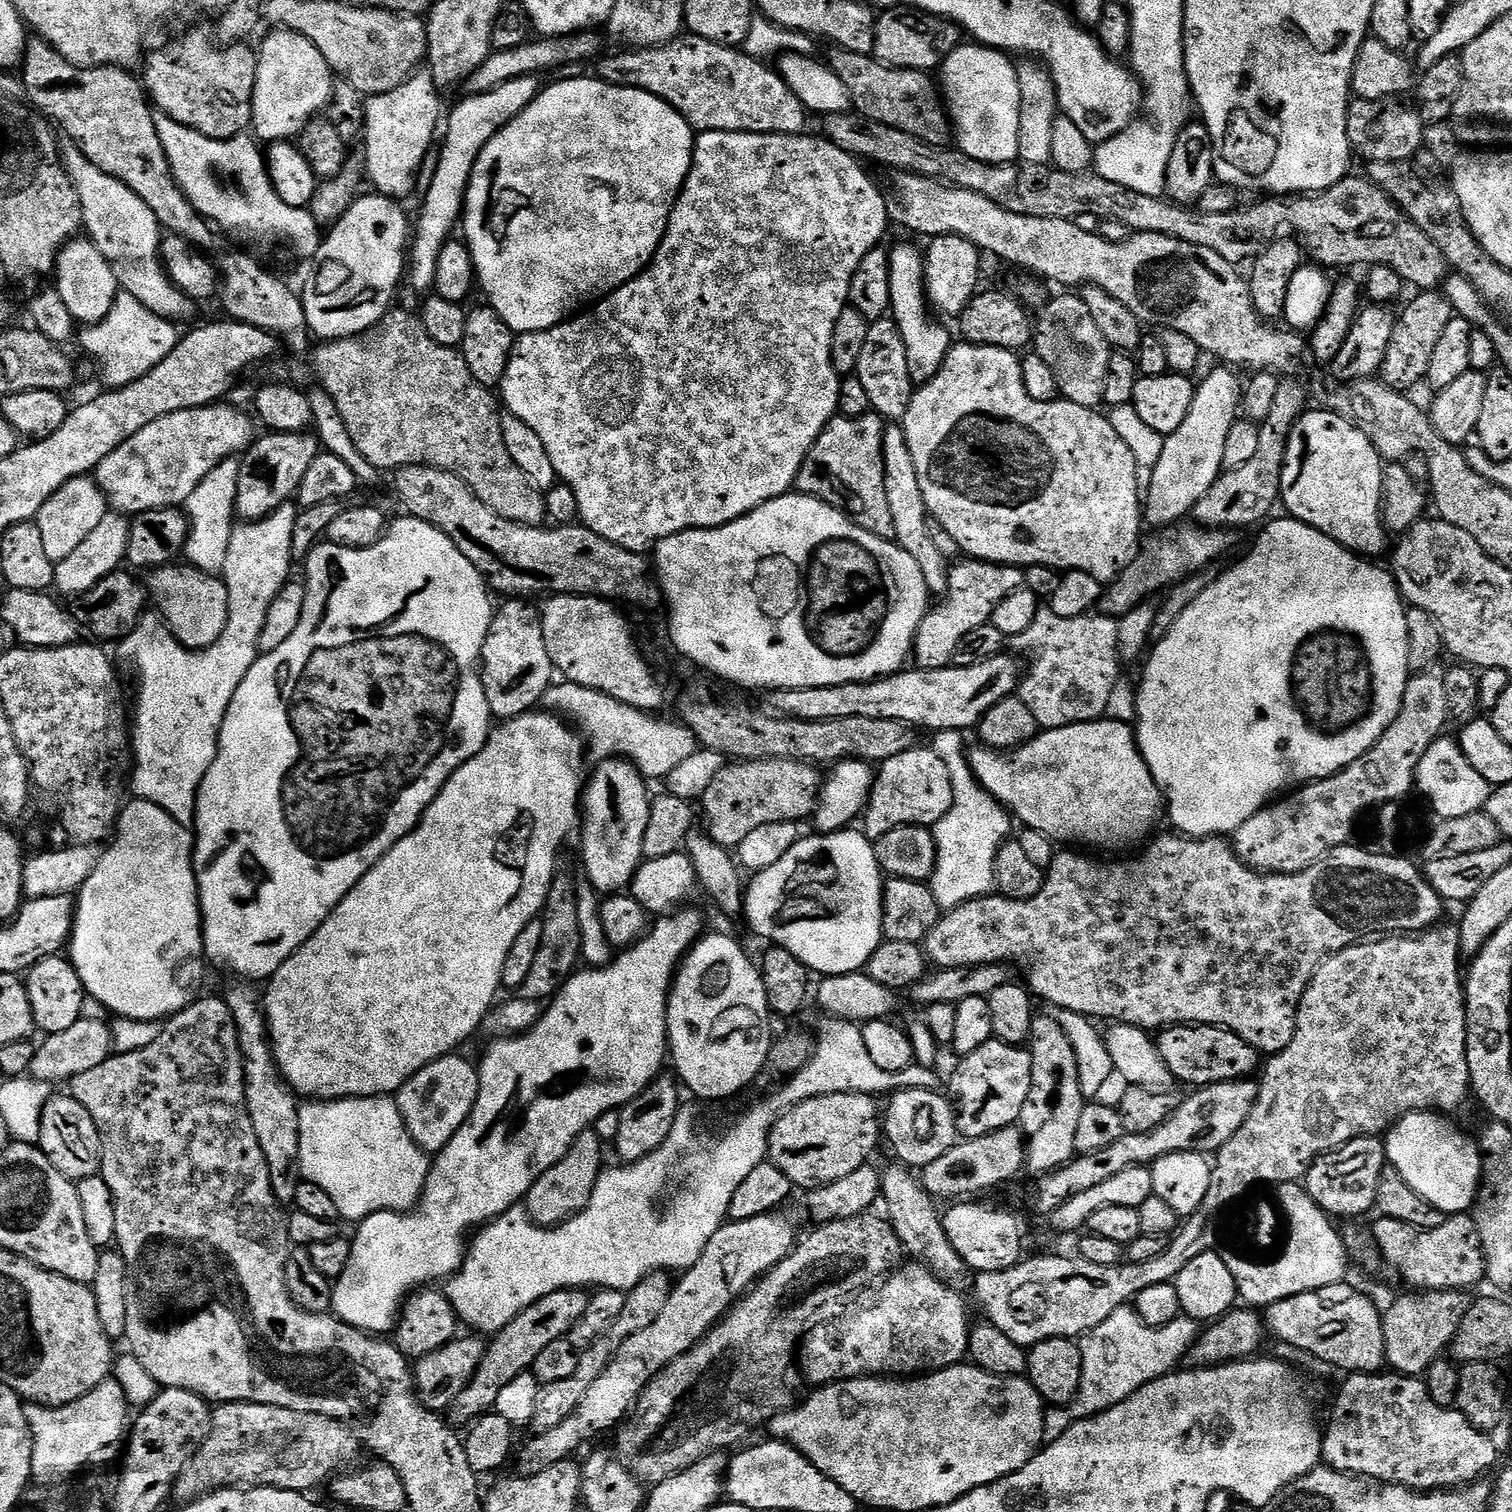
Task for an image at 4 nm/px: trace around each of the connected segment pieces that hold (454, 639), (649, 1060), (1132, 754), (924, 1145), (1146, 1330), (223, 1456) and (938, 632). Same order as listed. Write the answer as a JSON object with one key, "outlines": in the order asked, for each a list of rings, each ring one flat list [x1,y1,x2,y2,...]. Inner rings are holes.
{"outlines":[[[404,514,401,520,396,520,387,525,386,531,380,537,378,550,361,550,359,548,343,548,331,542,320,542,312,549,306,559,308,565,308,581,304,584,304,605,300,608,300,621,296,624,296,629,277,646,273,652,265,651,254,662,254,666,250,666,250,674,246,674,246,678,242,678,242,686,238,686,238,690,234,690,234,698,230,702,230,706,226,710,226,718,222,722,222,730,220,731,220,741,218,742,218,750,214,762,210,766,210,770,206,774,206,778,202,778,202,786,198,790,198,798,196,799,196,819,194,821,194,847,192,849,192,868,196,872,196,891,200,894,200,915,202,917,202,931,204,934,204,954,209,961,212,960,220,968,225,968,231,975,236,978,243,978,249,982,267,982,272,979,272,975,278,971,284,963,290,959,303,944,308,941,314,933,322,926,322,922,326,922,326,918,340,905,342,898,346,898,346,894,350,894,350,890,354,890,354,886,358,886,358,882,362,882,362,878,370,871,379,860,388,853,391,848,397,844,402,838,406,838,419,824,423,818,424,812,434,802,434,798,443,790,445,782,447,782,455,772,462,767,470,758,474,758,474,754,478,754,484,749,484,744,488,741,490,731,490,713,488,703,486,702,486,694,484,687,480,681,480,651,484,645,484,640,488,636,488,631,492,625,494,615,494,603,488,597,490,593,489,585,486,583,484,576,470,562,470,558,466,558,466,554,462,554,462,550,458,550,458,546,454,546,454,542,446,534,442,534,442,530,438,530,432,524,426,523,424,520,417,520,411,514]],[[692,906,685,907,675,914,659,917,649,927,646,935,630,948,623,949,609,964,603,968,585,967,583,970,573,972,568,981,560,987,560,991,552,997,550,1003,541,1011,540,1017,536,1020,533,1028,527,1028,525,1032,515,1036,502,1036,491,1041,492,1045,488,1048,488,1053,481,1060,478,1060,478,1071,480,1073,480,1089,478,1098,474,1102,474,1110,470,1110,470,1118,462,1122,462,1126,450,1138,450,1142,441,1152,435,1153,428,1169,428,1181,424,1187,424,1192,420,1196,420,1203,415,1208,403,1213,394,1212,375,1212,372,1216,367,1216,359,1221,356,1236,351,1237,352,1253,350,1262,346,1262,346,1270,332,1285,332,1307,331,1311,342,1322,354,1326,358,1330,369,1334,388,1334,396,1327,396,1321,400,1315,400,1309,409,1295,433,1282,447,1281,456,1275,464,1265,466,1255,466,1241,469,1239,473,1230,493,1221,497,1216,501,1216,506,1210,517,1207,527,1197,528,1192,570,1150,570,1146,582,1135,595,1125,602,1114,614,1112,624,1107,646,1086,651,1084,657,1076,661,1075,663,1064,666,1064,666,1053,668,1047,668,991,672,988,672,982,676,975,676,970,680,966,681,960,688,955,688,951,693,944,700,939,705,931,704,920,692,909]],[[1115,718,1049,728,1041,731,1033,740,1027,740,1022,747,1011,750,976,746,967,753,966,759,977,782,1003,804,1019,823,1021,820,1024,828,1038,830,1064,846,1101,848,1104,854,1120,854,1123,848,1132,848,1140,843,1143,845,1157,831,1156,823,1160,816,1162,820,1166,812,1164,794,1154,782,1140,747,1136,745,1133,725,1123,724]],[[901,1088,893,1091,887,1097,888,1108,882,1112,882,1132,886,1137,886,1144,892,1147,892,1152,897,1161,908,1165,913,1170,923,1170,926,1166,930,1166,930,1162,934,1162,937,1158,942,1158,942,1154,946,1154,946,1150,958,1143,958,1133,956,1130,956,1112,952,1109,952,1101,947,1095,941,1094,939,1091,930,1088]],[[1125,1306,1114,1310,1106,1322,1102,1322,1094,1331,1087,1333,1080,1344,1082,1354,1082,1382,1078,1394,1069,1404,1052,1406,1044,1414,1044,1439,1051,1442,1062,1438,1070,1426,1074,1426,1080,1420,1091,1416,1097,1416,1100,1412,1110,1410,1118,1406,1130,1394,1137,1392,1143,1384,1149,1384,1158,1379,1159,1376,1166,1376,1177,1367,1179,1360,1183,1361,1196,1342,1198,1335,1197,1321,1191,1320,1189,1316,1181,1314,1177,1320,1170,1322,1161,1328,1151,1328,1142,1322,1142,1318,1136,1312,1135,1307]],[[222,1404,219,1405,212,1413,212,1429,206,1438,206,1442,202,1442,202,1446,194,1454,194,1458,190,1458,190,1462,186,1464,186,1470,182,1470,182,1474,177,1478,176,1485,172,1488,172,1496,180,1499,180,1502,191,1502,199,1500,201,1496,209,1496,212,1492,218,1492,222,1488,277,1488,278,1490,286,1490,287,1492,298,1492,301,1494,311,1493,311,1488,316,1488,324,1479,335,1477,341,1470,347,1469,349,1466,355,1465,362,1453,362,1445,356,1439,355,1432,346,1427,342,1422,338,1422,334,1418,326,1418,322,1414,310,1414,302,1410,290,1410,282,1406,266,1406,265,1404]],[[971,558,953,563,948,570,946,595,929,607,916,631,916,640,912,643,915,667,949,667,954,658,954,650,958,647,958,642,962,642,963,636,970,634,970,630,978,630,978,626,989,623,998,602,1002,602,1002,598,1010,598,1014,590,1022,587,1024,568,1015,564,991,564,988,560]]]}

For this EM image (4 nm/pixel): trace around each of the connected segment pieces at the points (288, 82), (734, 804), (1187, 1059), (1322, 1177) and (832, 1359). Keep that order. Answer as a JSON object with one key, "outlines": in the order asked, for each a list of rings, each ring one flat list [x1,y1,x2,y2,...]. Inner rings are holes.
{"outlines":[[[289,28,272,30,260,46,258,45,256,60,257,78,253,90,251,131,260,142,291,141,299,137,309,120,319,117,327,109,328,103,332,100,333,70,326,62,322,50,318,50,318,46,310,42,310,38,291,32]],[[746,760,728,762,720,773,710,782,702,797,704,812,708,815,707,831,714,842,729,850,739,849,742,838,747,838,758,826,770,826,770,822,795,820,804,822,816,810,816,801,820,799,822,772,817,765,802,760]],[[1176,1024,1173,1028,1163,1029,1156,1040,1156,1048,1162,1054,1162,1062,1166,1062,1173,1081,1196,1084,1192,1086,1197,1089,1208,1084,1247,1080,1262,1064,1261,1053,1250,1046,1250,1042,1238,1038,1238,1034,1230,1030,1209,1024]],[[1363,1136,1348,1140,1341,1148,1327,1152,1312,1161,1308,1175,1302,1185,1322,1211,1328,1216,1352,1220,1355,1216,1364,1216,1376,1207,1378,1182,1388,1164,1388,1151,1384,1149,1384,1140,1380,1136]],[[908,1262,895,1269,883,1281,884,1297,861,1316,852,1316,841,1324,813,1327,798,1348,798,1368,803,1379,812,1386,827,1386,842,1380,861,1378,916,1378,921,1374,954,1368,968,1356,968,1304,955,1287,938,1279,931,1268,920,1262]]]}

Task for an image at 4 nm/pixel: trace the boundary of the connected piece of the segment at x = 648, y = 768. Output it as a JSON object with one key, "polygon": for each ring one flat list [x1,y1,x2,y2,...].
{"polygon":[[561,681,548,688,542,701,543,707,562,716,572,714,580,726,579,731,586,745,587,759,594,764,604,760,625,758,632,761,645,779,662,778,694,755,699,747,696,736,683,723,662,722,640,708,620,703,601,691]]}

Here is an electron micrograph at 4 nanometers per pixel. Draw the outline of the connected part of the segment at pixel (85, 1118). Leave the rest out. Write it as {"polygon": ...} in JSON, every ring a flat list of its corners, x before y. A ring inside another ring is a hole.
{"polygon":[[54,1094,46,1102,40,1119,38,1146,54,1162,54,1167,62,1170,68,1180,80,1181,90,1178,100,1171,100,1135,94,1126,94,1118,70,1094]]}

